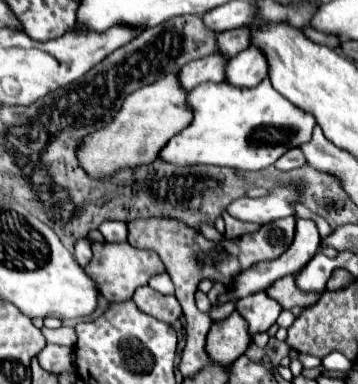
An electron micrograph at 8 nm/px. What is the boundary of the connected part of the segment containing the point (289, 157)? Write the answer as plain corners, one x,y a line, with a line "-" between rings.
290,148
282,158
278,158
276,160
276,168
278,170
294,170
294,168
300,168
300,166
304,166
306,164
306,158
304,158
304,154
302,154
302,150
300,148

